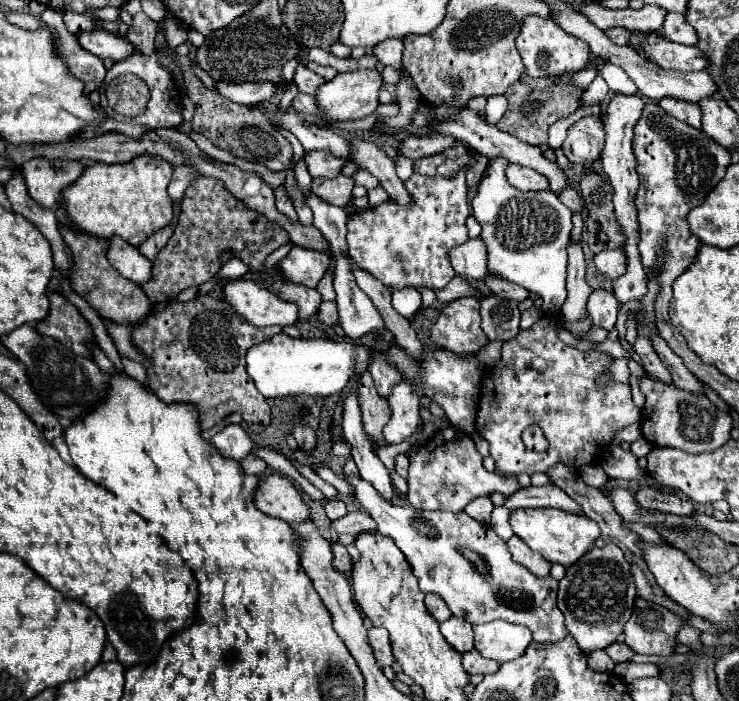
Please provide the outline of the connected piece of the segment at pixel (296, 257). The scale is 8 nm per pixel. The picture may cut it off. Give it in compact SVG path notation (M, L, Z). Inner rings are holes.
M294 246L290 254L278 264L278 268L288 280L316 288L326 272L326 254Z

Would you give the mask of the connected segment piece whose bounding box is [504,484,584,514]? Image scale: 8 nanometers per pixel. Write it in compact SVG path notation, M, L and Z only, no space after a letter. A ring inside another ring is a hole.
M546 484L546 486L530 486L530 488L520 488L516 494L506 498L506 508L560 508L566 512L574 514L584 514L582 506L574 502L568 494L564 494L558 486Z

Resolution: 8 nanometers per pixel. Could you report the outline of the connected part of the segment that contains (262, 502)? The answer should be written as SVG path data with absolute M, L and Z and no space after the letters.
M282 474L262 478L256 488L254 502L264 514L288 524L302 524L310 518L308 504L302 500L294 482Z

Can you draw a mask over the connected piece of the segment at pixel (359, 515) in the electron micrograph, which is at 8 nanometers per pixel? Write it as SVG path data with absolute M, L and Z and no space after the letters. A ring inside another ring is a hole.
M348 512L344 518L332 522L332 526L336 532L346 532L352 536L358 536L362 532L376 532L376 524L370 520L370 516L366 516L366 512Z

